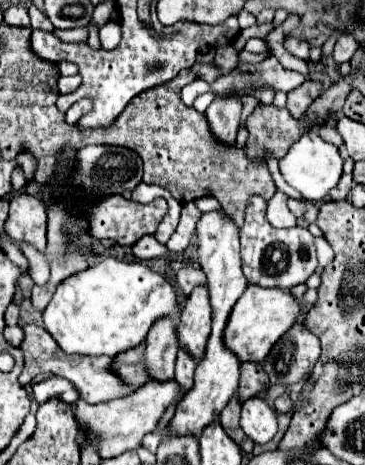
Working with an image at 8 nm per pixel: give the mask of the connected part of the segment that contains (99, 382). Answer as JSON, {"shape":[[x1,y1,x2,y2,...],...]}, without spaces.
{"shape":[[24,325,24,341,22,341,22,353,24,353,24,371,20,375,20,383,28,385,36,375,40,373,52,373,52,375,60,375,60,377,68,377,78,389,80,389,80,397,84,401,92,401,92,403,102,403,102,401,112,401,118,397,126,397,130,393,134,393,140,387,132,387,128,383,124,383,114,371,112,371,112,359,110,357,88,357,88,355,68,355,64,353,58,343,50,337,50,333,46,333,46,329,36,327,36,325]]}

